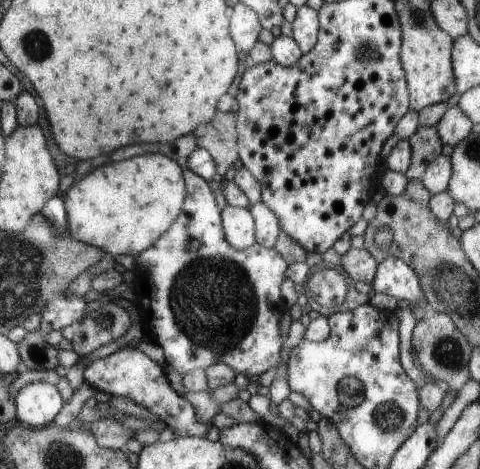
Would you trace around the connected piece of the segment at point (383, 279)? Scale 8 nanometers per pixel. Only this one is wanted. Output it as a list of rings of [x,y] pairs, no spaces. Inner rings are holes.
[[[395,256],[384,259],[377,265],[377,273],[372,285],[376,293],[384,293],[397,301],[410,302],[410,308],[424,294],[415,269]]]

